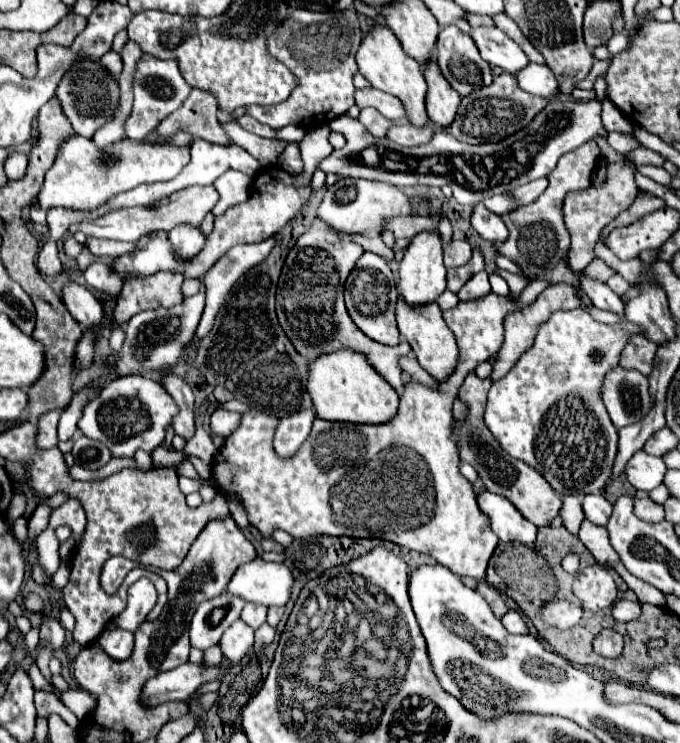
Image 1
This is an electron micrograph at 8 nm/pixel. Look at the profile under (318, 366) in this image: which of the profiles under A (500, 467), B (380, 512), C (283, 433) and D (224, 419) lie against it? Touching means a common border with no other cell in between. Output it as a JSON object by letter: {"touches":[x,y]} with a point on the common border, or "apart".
{"A":"apart","B":{"touches":[364,423]},"C":{"touches":[314,411]},"D":"apart"}

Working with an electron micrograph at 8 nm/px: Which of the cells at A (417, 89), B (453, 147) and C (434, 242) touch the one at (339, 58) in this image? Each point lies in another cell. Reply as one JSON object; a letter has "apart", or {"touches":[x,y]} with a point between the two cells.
{"A":{"touches":[356,52]},"B":{"touches":[336,118]},"C":"apart"}

